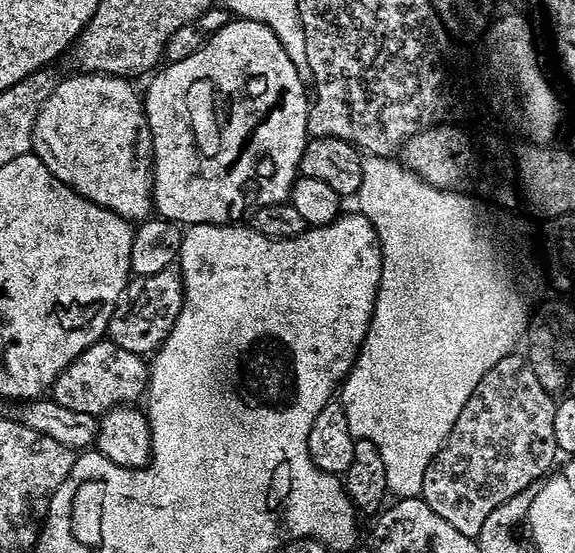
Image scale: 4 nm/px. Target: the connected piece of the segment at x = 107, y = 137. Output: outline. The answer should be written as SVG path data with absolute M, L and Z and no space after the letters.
M75 72L72 78L64 77L37 112L31 132L31 153L38 156L41 164L45 164L57 180L76 190L82 198L120 214L132 224L138 224L152 213L153 198L148 183L147 186L143 183L143 174L135 159L139 130L141 134L145 126L143 104L140 95L135 95L134 88L127 82L130 81L126 77L113 74Z

